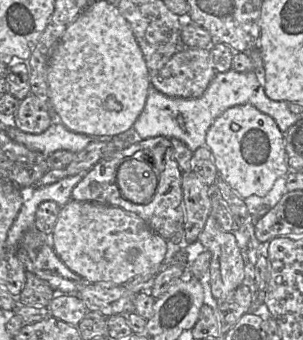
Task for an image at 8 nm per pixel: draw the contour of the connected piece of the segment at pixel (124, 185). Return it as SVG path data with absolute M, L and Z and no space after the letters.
M138 158L124 160L117 169L116 180L121 196L136 203L149 202L157 190L153 168Z

